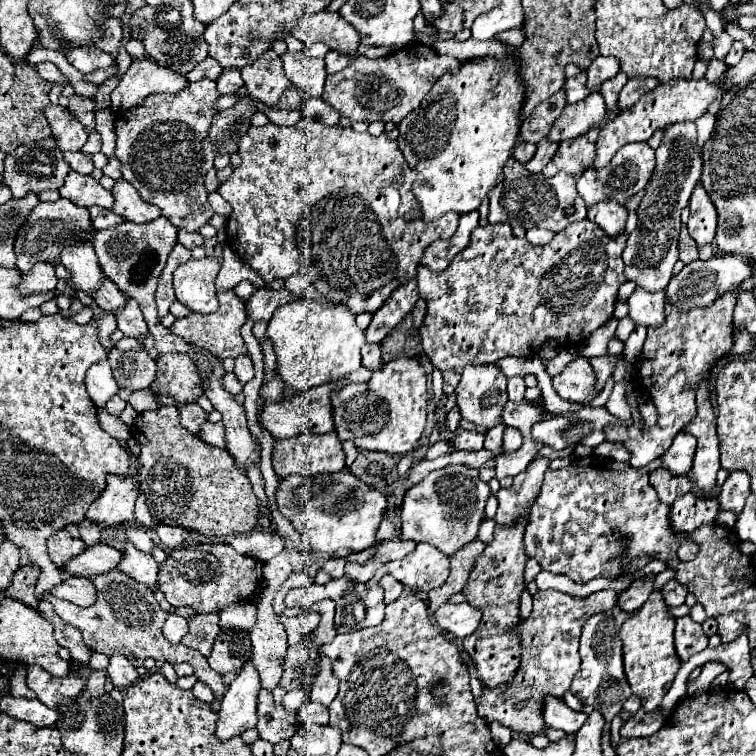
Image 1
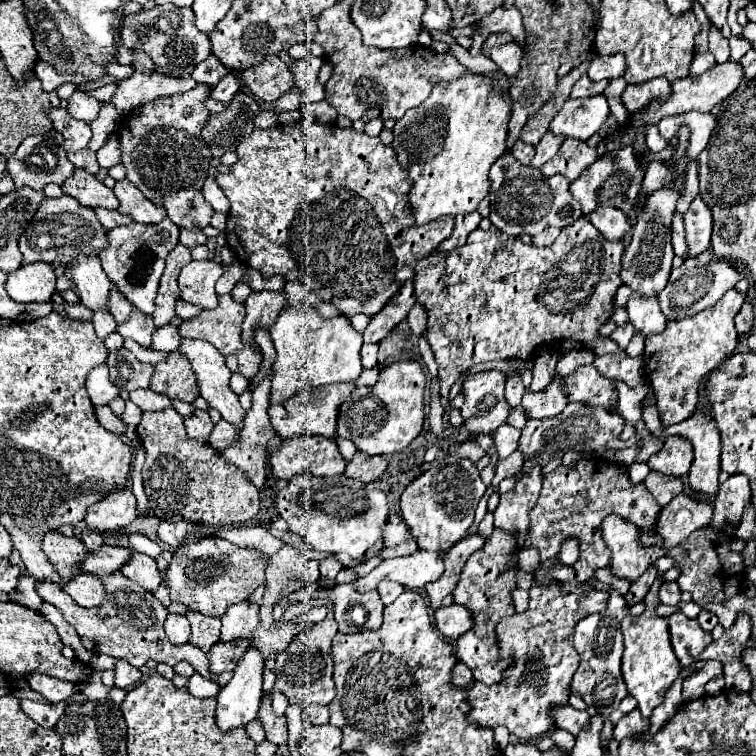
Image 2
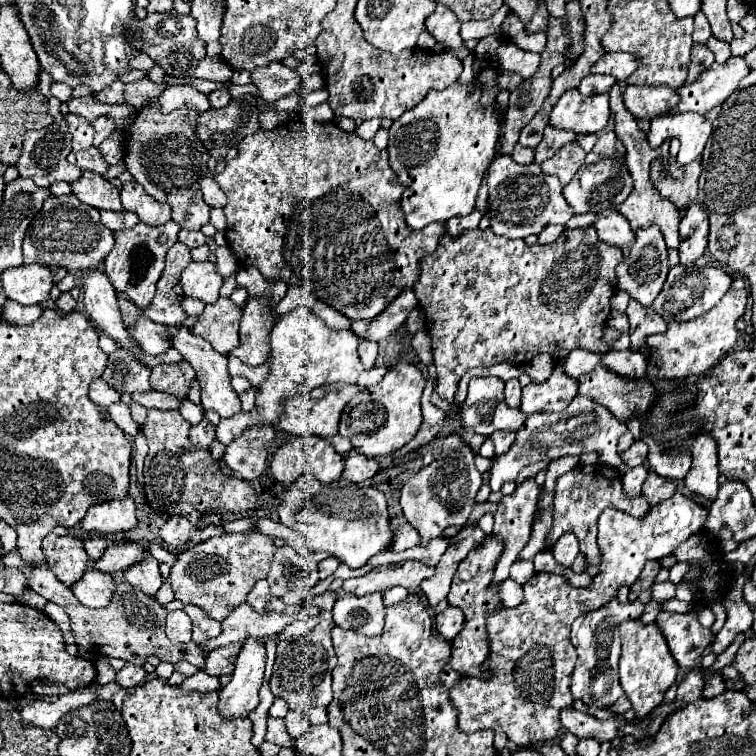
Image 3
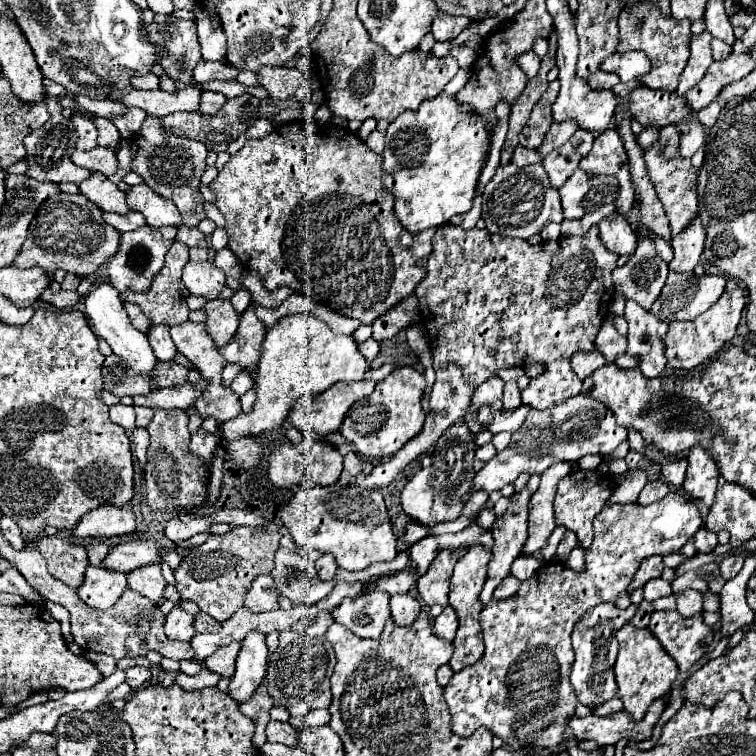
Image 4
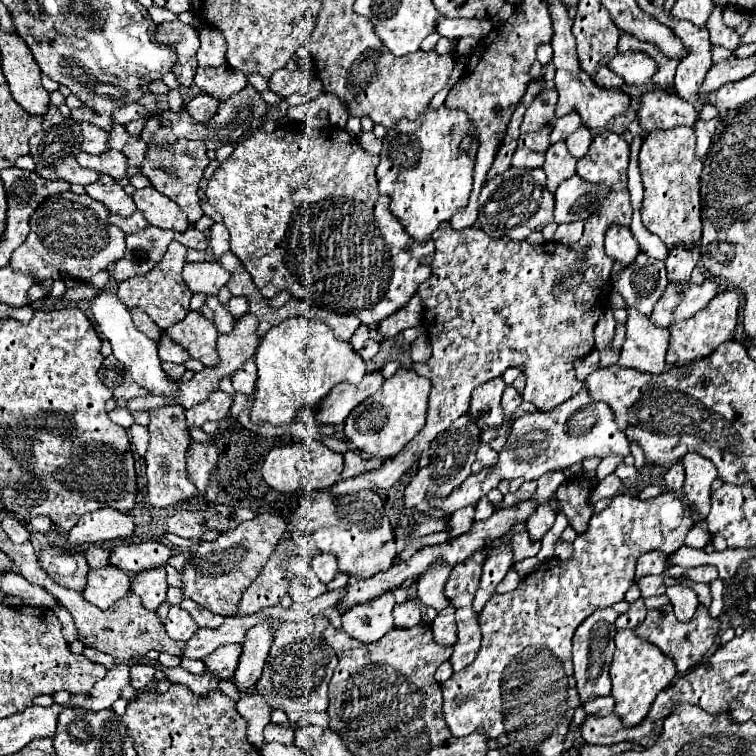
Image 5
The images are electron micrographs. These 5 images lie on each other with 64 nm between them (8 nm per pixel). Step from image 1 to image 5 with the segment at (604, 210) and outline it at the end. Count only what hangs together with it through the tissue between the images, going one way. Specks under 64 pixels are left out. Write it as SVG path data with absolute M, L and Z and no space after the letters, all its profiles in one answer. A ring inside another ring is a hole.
M610 226L610 230L606 232L604 250L610 258L614 258L622 266L630 266L636 260L636 254L640 252L632 232L628 228L618 228L618 226Z

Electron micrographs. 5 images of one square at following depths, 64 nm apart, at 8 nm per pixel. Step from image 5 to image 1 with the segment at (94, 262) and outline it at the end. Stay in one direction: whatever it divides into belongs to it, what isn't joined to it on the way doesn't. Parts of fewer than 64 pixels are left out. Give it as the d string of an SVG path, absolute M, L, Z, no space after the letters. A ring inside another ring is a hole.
M60 198L56 202L40 202L32 214L28 216L26 224L20 226L16 236L16 256L18 256L18 270L30 270L38 260L56 264L64 246L74 246L80 242L92 242L96 230L92 230L92 218L88 218L88 210L76 206L74 202Z

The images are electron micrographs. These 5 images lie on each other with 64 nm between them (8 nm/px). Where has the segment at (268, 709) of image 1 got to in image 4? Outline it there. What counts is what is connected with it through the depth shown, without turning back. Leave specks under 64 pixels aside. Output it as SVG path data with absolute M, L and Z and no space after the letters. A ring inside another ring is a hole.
M268 722L266 736L268 736L268 742L296 746L296 730L288 722Z

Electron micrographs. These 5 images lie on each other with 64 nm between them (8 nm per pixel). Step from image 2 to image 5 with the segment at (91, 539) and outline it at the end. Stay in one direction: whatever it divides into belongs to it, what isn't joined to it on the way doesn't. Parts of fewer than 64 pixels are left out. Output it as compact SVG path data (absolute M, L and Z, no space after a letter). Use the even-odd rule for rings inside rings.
M88 546L86 548L86 560L88 560L88 564L90 564L92 570L100 570L100 568L104 568L104 566L110 564L108 550L104 550L100 546Z

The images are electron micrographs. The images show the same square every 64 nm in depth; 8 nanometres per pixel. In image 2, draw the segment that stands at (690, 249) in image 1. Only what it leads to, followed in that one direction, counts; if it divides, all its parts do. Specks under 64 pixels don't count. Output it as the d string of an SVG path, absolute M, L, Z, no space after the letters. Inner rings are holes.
M676 212L672 218L672 248L680 258L686 258L688 246L686 246L686 238L684 238L684 224L682 224L680 212Z

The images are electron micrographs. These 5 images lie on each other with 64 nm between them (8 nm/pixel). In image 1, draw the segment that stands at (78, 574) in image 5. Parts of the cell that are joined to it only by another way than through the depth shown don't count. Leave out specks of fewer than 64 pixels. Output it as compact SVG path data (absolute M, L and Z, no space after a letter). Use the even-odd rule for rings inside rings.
M64 528L54 532L50 538L48 538L48 554L52 558L52 562L58 566L58 568L64 568L66 562L70 562L72 556L78 556L86 550L86 544L80 540L80 538L72 538Z

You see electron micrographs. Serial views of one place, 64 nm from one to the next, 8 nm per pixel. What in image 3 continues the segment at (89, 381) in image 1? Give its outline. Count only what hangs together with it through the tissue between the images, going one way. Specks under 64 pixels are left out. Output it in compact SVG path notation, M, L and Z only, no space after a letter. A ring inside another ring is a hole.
M98 378L92 386L90 386L90 398L94 402L98 402L100 406L110 406L114 402L120 400L120 394L116 390L112 390L102 378Z

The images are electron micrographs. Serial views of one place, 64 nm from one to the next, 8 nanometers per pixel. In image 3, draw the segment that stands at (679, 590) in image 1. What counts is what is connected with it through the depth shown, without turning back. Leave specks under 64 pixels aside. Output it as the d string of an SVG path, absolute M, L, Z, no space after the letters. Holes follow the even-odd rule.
M668 580L666 582L656 582L656 584L650 586L652 600L656 600L656 602L664 602L664 600L674 598L674 590L676 590L676 586L672 582L668 582Z

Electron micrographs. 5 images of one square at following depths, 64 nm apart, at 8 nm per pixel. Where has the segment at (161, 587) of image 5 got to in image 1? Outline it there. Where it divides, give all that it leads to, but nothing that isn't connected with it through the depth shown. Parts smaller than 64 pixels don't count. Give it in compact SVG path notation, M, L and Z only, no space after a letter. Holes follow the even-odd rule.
M130 542L124 546L124 558L120 560L118 568L124 574L128 574L130 578L134 578L136 582L142 582L152 590L158 586L158 564L156 564L156 560L150 554L136 550Z

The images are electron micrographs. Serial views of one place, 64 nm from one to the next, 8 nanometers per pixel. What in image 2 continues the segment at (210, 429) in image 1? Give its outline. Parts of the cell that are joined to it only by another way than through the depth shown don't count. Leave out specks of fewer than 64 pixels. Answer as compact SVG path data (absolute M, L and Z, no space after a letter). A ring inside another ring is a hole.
M220 420L220 422L214 426L208 442L210 442L210 446L214 446L214 448L218 448L218 450L224 450L224 448L236 438L238 430L240 430L238 426L232 426L230 422Z

